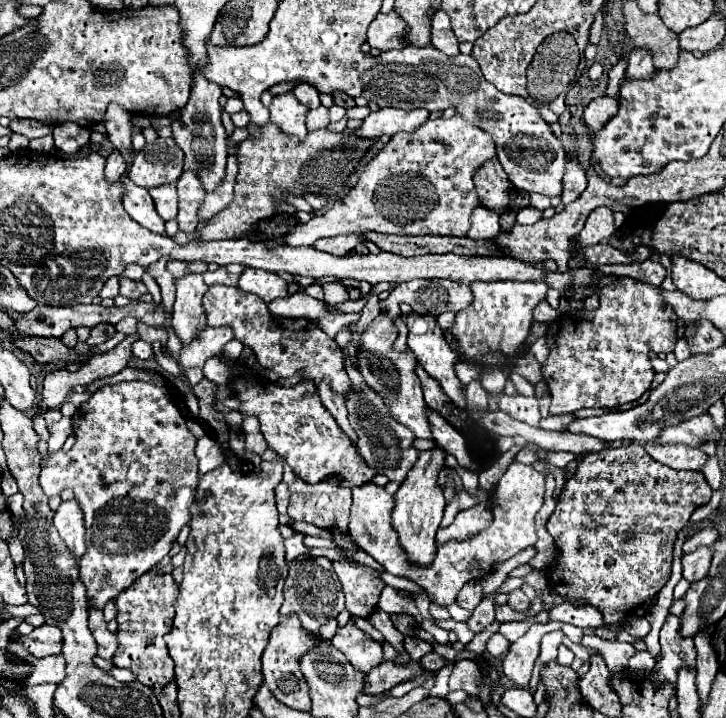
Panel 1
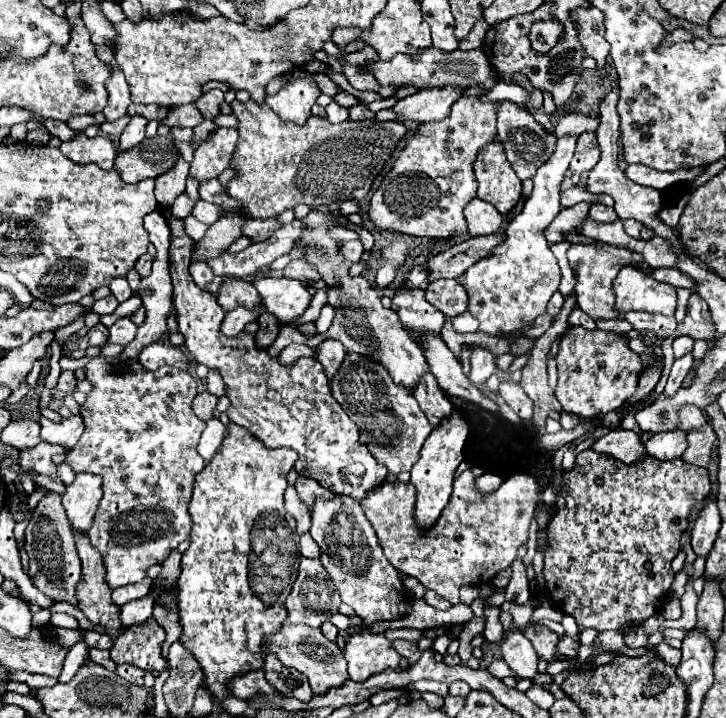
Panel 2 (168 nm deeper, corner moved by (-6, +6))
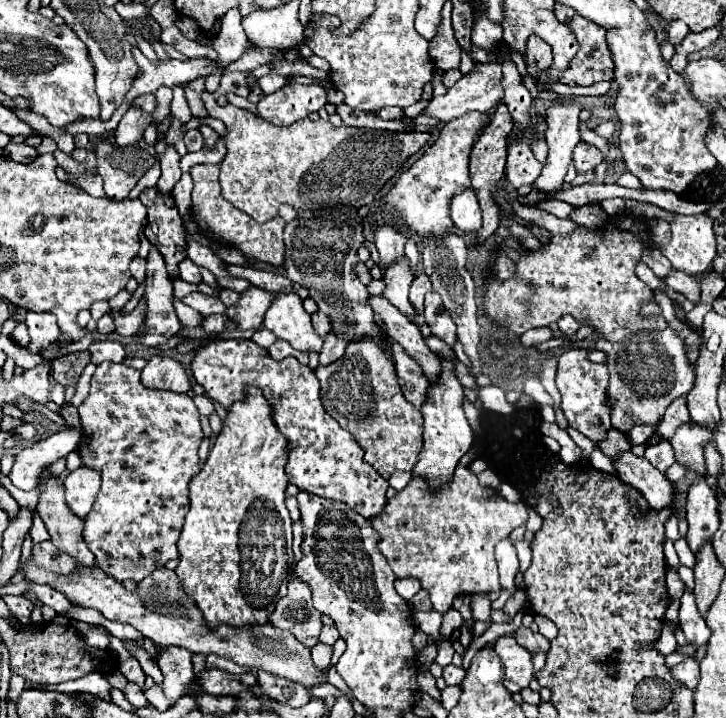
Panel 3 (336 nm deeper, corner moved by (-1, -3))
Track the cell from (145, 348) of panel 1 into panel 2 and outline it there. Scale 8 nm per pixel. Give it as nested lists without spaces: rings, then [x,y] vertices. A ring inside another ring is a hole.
[[[154,342],[148,344],[140,356],[138,362],[146,368],[146,370],[156,370],[160,366],[176,366],[180,370],[188,370],[188,358],[182,354],[180,348],[172,346],[172,344],[164,344],[164,342]]]

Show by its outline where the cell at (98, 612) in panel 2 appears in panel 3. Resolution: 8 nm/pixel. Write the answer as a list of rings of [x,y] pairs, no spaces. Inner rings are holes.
[[[49,467],[45,469],[45,473],[41,473],[41,481],[37,483],[37,491],[39,491],[37,513],[39,513],[39,517],[43,519],[43,523],[45,523],[45,527],[47,527],[47,531],[49,531],[49,535],[51,535],[53,545],[55,545],[59,551],[63,551],[63,553],[75,557],[81,567],[93,567],[93,565],[95,565],[93,553],[89,553],[89,549],[87,549],[87,545],[85,545],[85,541],[83,541],[83,519],[79,519],[77,515],[71,513],[71,509],[69,509],[69,505],[67,505],[67,501],[65,501],[65,485],[59,481],[59,477],[51,475]]]

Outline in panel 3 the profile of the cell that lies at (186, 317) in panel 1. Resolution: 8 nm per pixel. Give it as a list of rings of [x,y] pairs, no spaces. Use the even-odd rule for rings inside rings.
[[[189,259],[181,261],[181,265],[179,265],[179,277],[181,277],[183,281],[187,281],[187,283],[201,283],[199,269],[197,269],[197,265],[193,265],[193,261],[189,261]]]

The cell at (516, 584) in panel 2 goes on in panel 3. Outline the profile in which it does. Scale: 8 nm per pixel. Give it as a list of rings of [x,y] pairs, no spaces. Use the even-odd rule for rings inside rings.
[[[503,539],[495,545],[495,559],[499,563],[499,577],[501,577],[503,589],[507,589],[509,593],[515,593],[513,579],[515,579],[517,569],[519,569],[519,559],[517,559],[517,553],[513,549],[511,539]]]

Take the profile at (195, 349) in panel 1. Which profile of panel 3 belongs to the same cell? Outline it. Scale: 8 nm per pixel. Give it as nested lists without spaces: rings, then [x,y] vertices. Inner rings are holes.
[[[251,285],[241,293],[239,301],[227,309],[227,315],[239,325],[239,329],[257,329],[263,323],[263,315],[273,303],[273,297],[277,297],[277,293]]]

